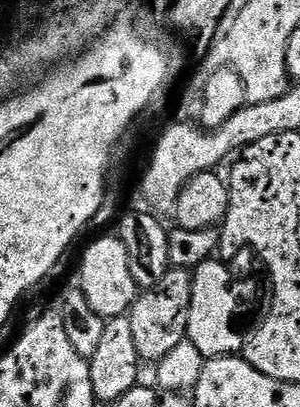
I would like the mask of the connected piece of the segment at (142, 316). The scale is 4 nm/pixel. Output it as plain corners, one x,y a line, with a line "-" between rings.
170,268
155,288
138,293
137,301
127,316
131,320
131,332
135,335
135,352
139,352
142,363
161,362
167,352
172,352
178,344
186,341
192,287
193,275
188,269

